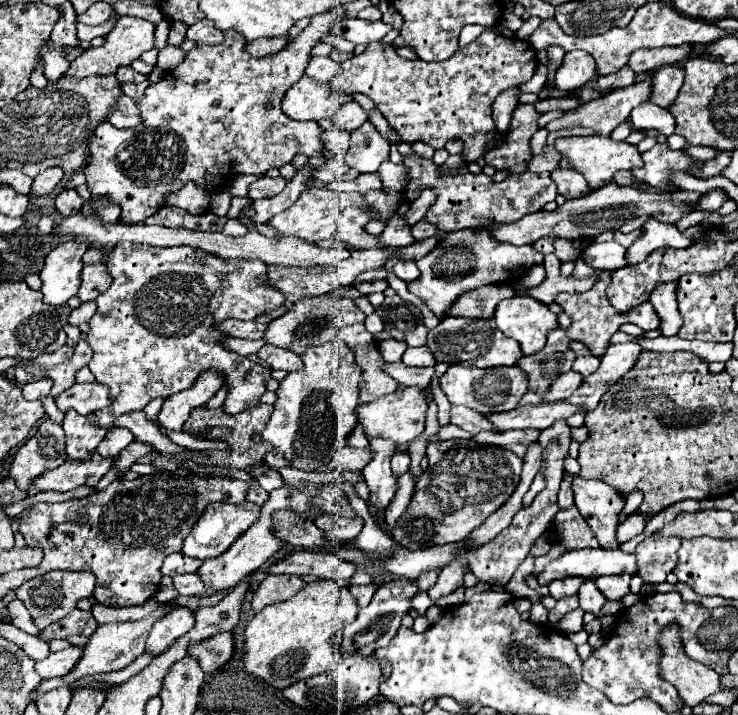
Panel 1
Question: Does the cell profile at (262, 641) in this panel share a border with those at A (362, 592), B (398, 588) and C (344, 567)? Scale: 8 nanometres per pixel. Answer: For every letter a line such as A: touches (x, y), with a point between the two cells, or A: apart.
A: touches (353, 598)
B: touches (350, 621)
C: touches (335, 582)

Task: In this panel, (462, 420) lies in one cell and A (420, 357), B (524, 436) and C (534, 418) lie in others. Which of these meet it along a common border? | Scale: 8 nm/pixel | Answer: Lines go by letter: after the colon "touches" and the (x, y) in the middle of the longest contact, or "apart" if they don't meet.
A: apart
B: touches (485, 430)
C: touches (489, 422)

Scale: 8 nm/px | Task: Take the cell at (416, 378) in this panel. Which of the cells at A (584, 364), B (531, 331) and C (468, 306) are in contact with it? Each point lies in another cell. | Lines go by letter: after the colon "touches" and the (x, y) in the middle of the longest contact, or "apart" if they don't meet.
A: apart
B: apart
C: apart

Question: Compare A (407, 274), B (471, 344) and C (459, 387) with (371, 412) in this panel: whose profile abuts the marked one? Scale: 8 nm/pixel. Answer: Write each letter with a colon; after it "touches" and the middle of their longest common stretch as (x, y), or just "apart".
A: apart
B: apart
C: apart

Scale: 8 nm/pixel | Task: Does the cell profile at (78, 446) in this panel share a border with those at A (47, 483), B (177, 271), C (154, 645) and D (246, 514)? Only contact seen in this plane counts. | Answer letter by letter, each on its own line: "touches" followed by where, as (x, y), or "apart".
A: touches (81, 459)
B: touches (96, 425)
C: apart
D: apart

